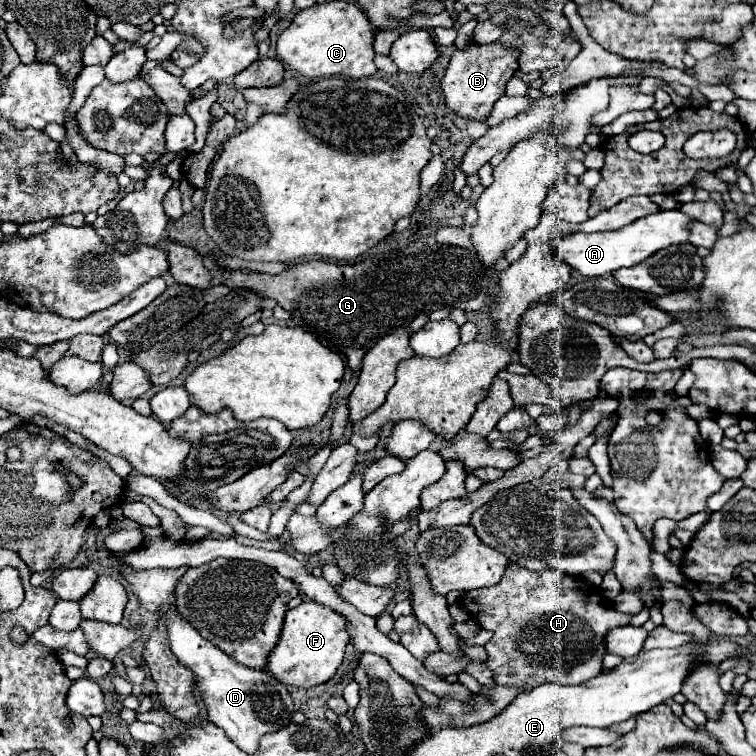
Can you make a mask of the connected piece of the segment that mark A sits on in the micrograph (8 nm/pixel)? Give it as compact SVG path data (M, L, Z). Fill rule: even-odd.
M661 210L657 214L639 218L619 230L595 232L595 234L579 232L579 234L559 236L559 240L553 240L553 248L555 248L555 256L559 256L559 260L563 260L567 266L575 268L577 272L581 272L587 278L597 278L597 276L611 274L623 266L625 268L635 266L661 248L687 242L689 240L689 228L687 228L689 222L691 222L691 218L679 210Z

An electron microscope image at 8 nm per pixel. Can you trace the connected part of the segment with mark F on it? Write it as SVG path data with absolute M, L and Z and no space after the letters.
M313 600L301 602L297 608L285 612L279 644L271 650L265 670L275 680L293 688L313 688L331 680L343 662L345 646L349 644L349 632L345 632L345 618L327 606Z

